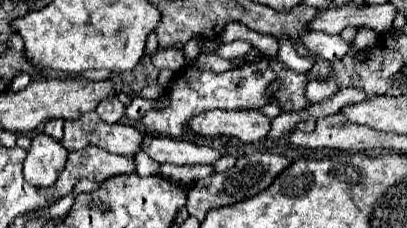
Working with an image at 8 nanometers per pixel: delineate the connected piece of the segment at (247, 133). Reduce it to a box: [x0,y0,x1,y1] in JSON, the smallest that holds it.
[189,110,271,142]

